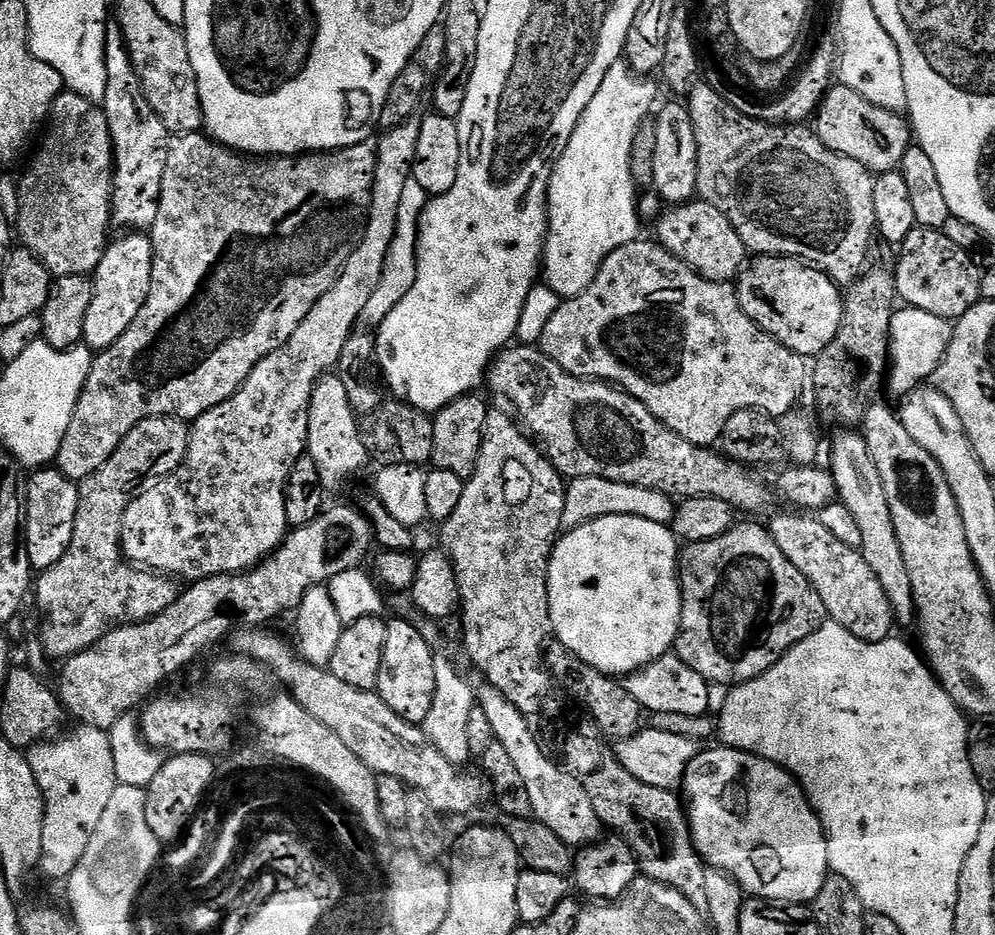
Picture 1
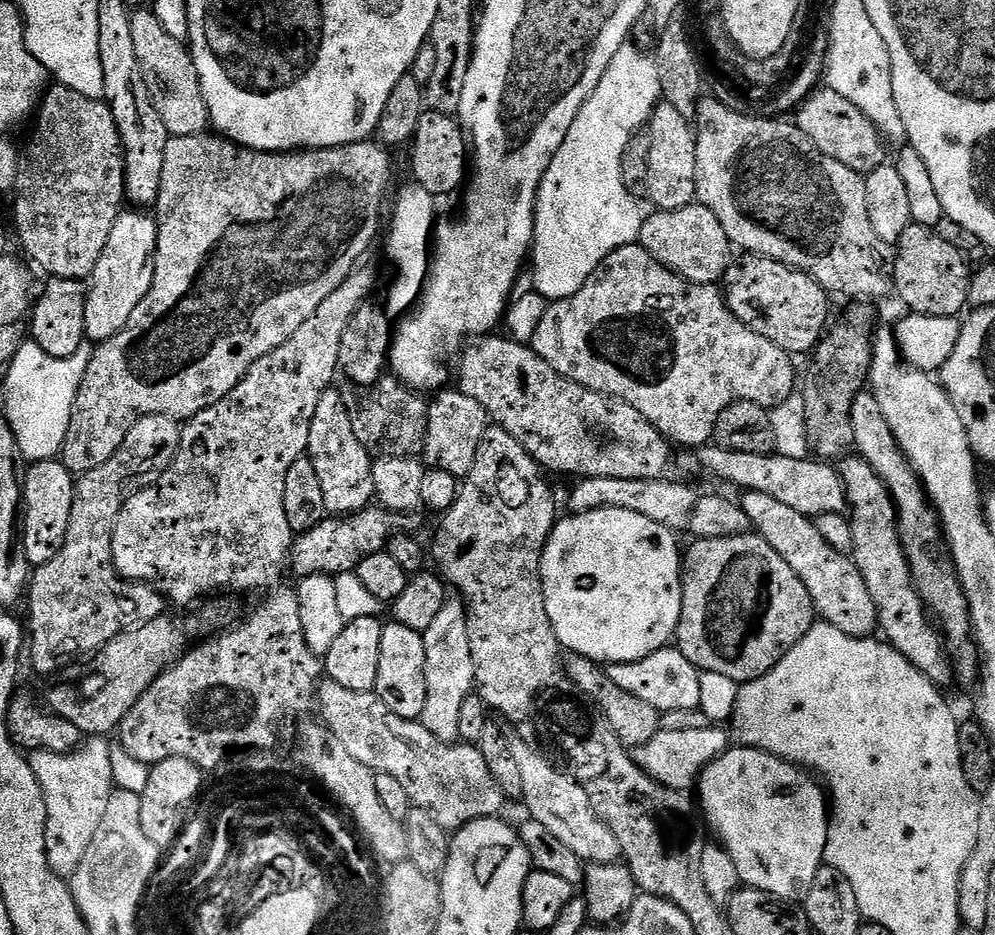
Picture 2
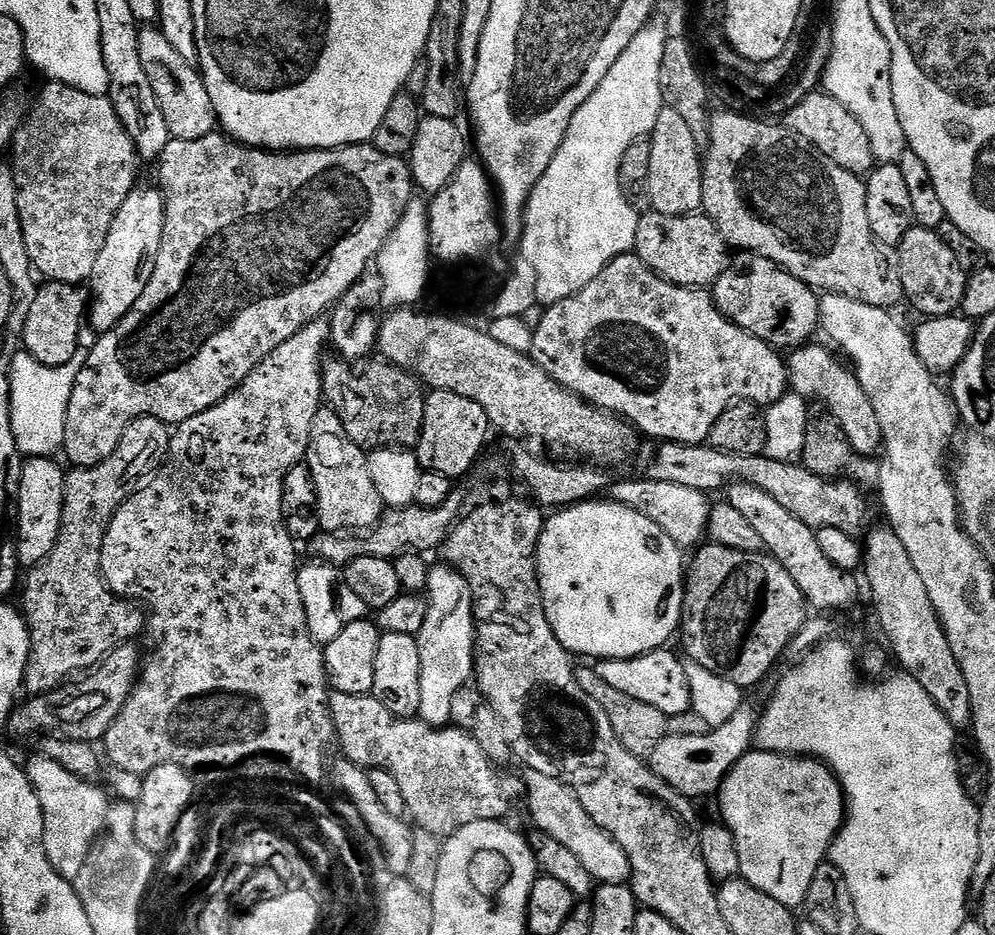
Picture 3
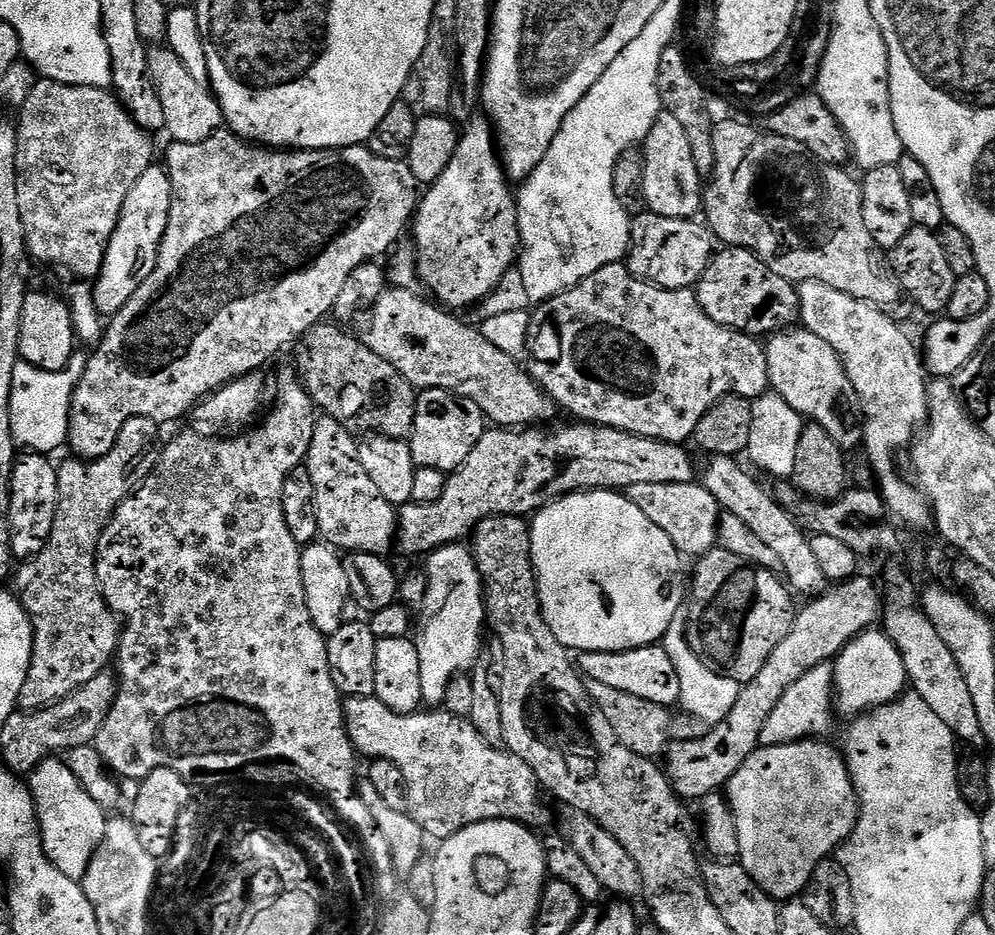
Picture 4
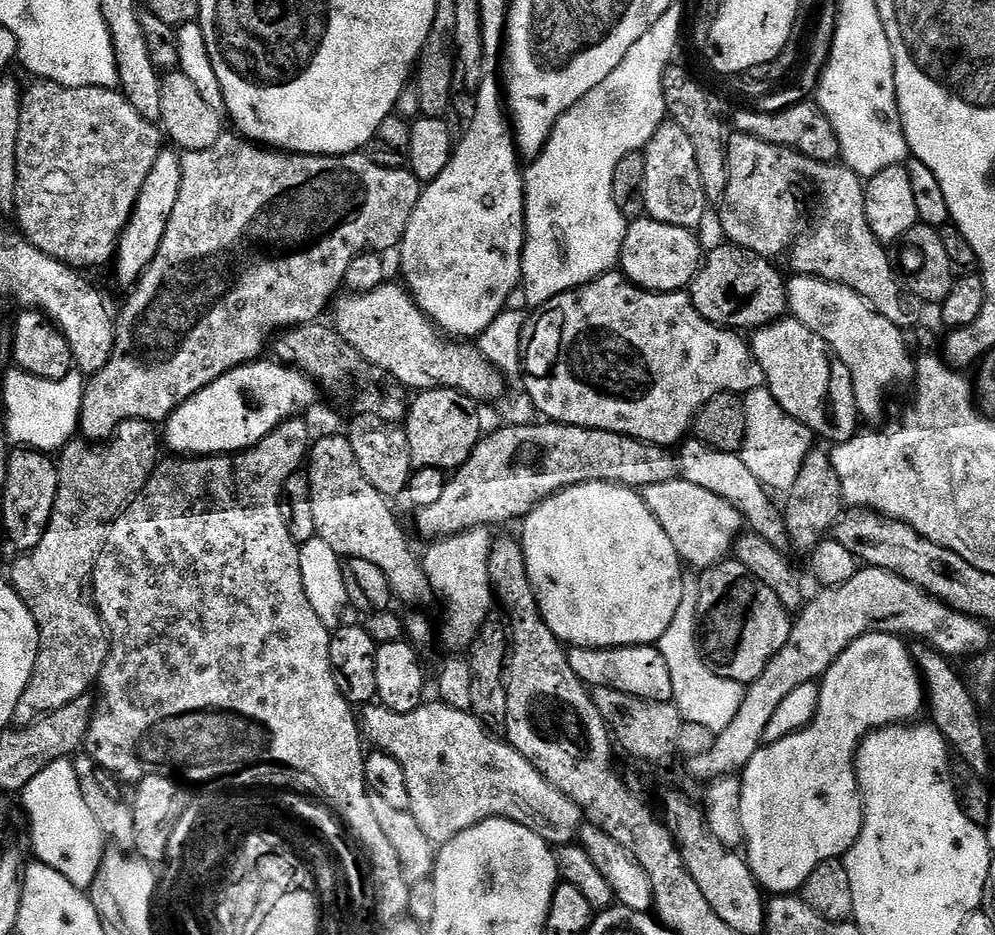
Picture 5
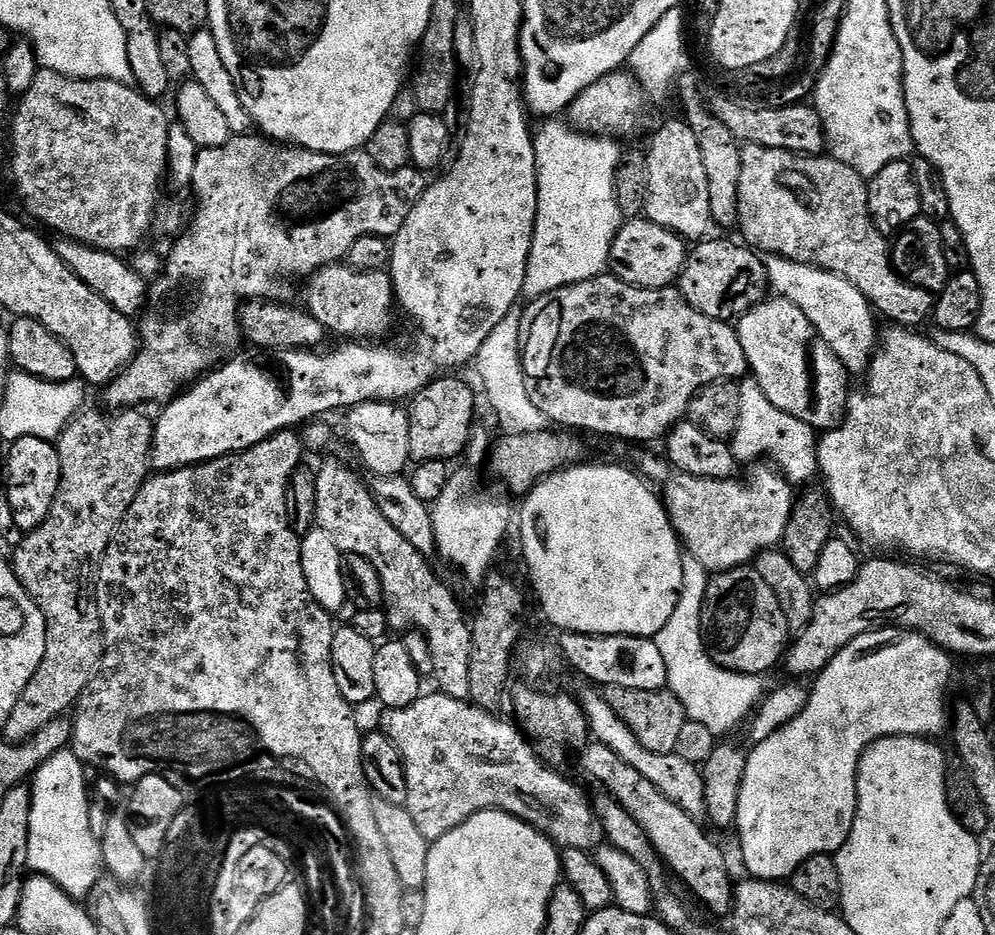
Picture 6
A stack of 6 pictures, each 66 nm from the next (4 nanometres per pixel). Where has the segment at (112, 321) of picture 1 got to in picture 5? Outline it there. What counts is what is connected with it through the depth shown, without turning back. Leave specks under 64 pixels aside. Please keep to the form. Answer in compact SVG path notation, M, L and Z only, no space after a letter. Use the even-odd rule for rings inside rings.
M161 147L158 158L154 158L154 166L150 166L150 178L138 198L128 226L124 229L120 243L116 246L114 265L116 264L116 280L125 290L131 290L144 276L145 270L154 262L158 254L158 246L162 246L162 238L166 234L166 226L170 214L174 210L174 202L178 202L180 189L181 153L175 147Z

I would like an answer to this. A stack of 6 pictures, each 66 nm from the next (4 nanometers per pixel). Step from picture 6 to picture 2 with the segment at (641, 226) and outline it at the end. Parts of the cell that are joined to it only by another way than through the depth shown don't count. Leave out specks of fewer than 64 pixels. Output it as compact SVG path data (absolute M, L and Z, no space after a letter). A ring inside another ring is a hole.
M693 202L678 210L653 213L645 219L638 242L662 266L695 284L719 285L727 277L734 263L734 245L705 204Z

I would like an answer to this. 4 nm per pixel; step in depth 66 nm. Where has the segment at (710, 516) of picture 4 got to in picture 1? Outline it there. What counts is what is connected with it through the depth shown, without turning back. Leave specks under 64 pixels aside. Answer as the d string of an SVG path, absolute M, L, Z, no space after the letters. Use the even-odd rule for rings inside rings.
M578 476L567 485L560 526L561 529L571 530L591 520L607 516L633 516L646 518L650 522L671 525L676 510L677 505L673 497L662 494L656 488L630 486L626 482L610 482L610 478Z

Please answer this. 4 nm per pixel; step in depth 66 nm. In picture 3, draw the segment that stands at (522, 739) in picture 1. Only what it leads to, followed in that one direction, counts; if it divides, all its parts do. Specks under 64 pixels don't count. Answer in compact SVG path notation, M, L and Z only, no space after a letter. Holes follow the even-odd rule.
M531 770L525 773L522 779L526 789L526 804L528 800L528 812L532 815L533 822L536 823L535 827L539 831L550 834L550 838L555 838L557 842L562 842L562 846L571 850L582 861L582 866L586 866L586 871L592 875L593 881L600 884L628 884L632 875L632 867L626 858L626 850L622 850L622 846L618 846L618 842L614 842L614 838L606 834L606 830L602 830L602 826L598 826L594 818L586 814L586 810L582 810L582 802L578 802L576 795L554 778L546 778L546 774L538 774Z

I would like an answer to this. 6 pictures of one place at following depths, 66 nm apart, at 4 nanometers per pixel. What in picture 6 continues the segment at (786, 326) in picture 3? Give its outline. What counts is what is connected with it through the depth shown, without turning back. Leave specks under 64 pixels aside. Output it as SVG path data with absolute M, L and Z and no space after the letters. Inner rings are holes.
M712 239L699 241L689 251L684 269L680 271L678 291L685 302L698 310L698 314L732 322L765 299L770 288L768 270L765 261L751 247Z

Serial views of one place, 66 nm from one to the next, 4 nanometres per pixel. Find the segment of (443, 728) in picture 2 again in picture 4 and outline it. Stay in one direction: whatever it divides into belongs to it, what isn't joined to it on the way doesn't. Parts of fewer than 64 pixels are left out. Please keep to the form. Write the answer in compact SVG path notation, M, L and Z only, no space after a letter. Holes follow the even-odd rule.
M448 544L426 557L428 585L424 603L418 608L420 629L414 632L418 666L422 669L422 698L428 706L443 705L446 690L456 676L471 673L480 652L480 639L486 636L484 583L472 557L471 547Z

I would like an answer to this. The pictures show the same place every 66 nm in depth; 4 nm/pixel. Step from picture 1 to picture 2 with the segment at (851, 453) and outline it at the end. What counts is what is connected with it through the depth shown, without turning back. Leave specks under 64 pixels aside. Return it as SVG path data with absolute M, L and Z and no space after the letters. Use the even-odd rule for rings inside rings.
M852 454L841 459L838 471L844 483L847 511L852 522L850 555L878 610L878 628L881 633L884 631L883 639L894 650L898 650L898 654L905 656L932 684L943 686L953 683L954 669L945 641L937 625L930 619L929 609L920 599L916 583L912 581L912 567L908 564L908 555L900 540L896 503L892 495L888 493L880 475L859 455Z

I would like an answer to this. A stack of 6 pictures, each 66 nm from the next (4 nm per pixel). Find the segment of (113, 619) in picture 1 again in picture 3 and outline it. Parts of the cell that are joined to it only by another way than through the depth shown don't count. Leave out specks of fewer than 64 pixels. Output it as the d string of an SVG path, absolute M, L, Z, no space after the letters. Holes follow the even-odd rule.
M143 416L126 426L118 450L106 462L89 468L72 468L65 475L58 542L47 558L27 573L28 581L26 576L22 584L22 615L28 623L32 643L23 686L29 697L56 691L69 678L95 668L108 653L121 644L135 641L135 636L145 631L145 613L133 601L115 596L108 589L100 573L100 551L114 514L149 477L159 472L161 464L168 459L169 443L169 425L158 418Z

